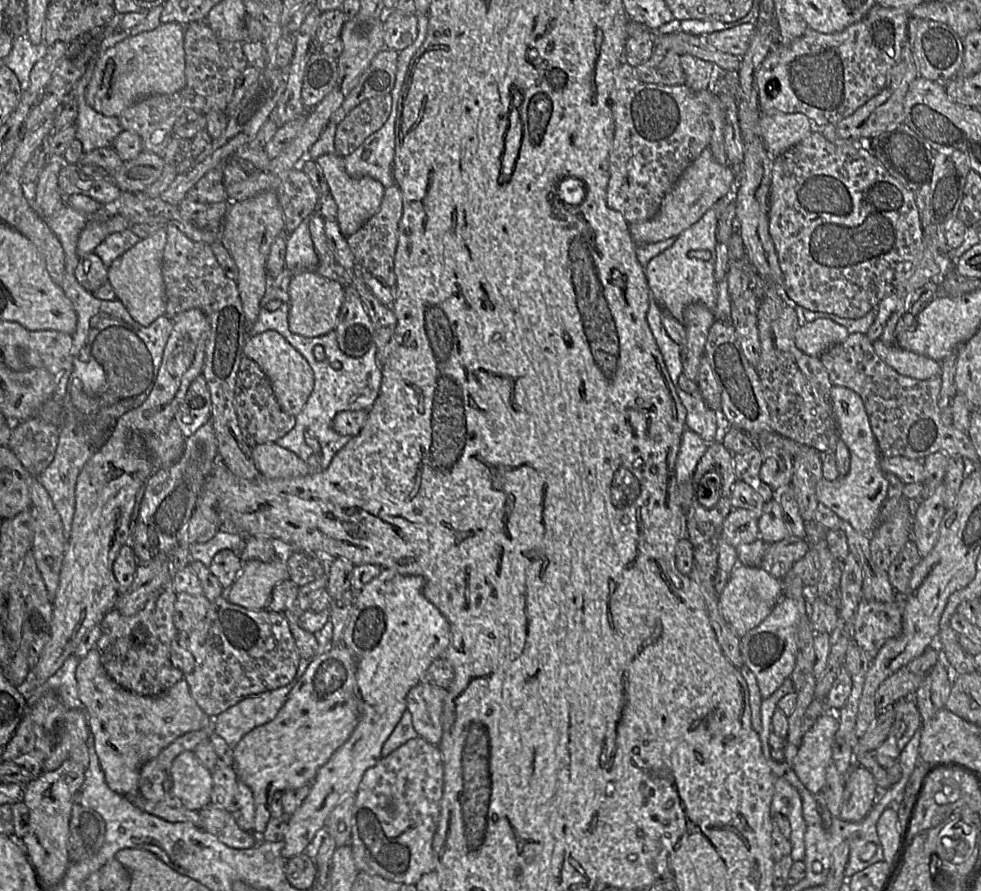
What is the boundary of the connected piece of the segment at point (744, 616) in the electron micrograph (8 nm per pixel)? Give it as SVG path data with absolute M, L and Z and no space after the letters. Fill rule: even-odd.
M737 565L731 571L727 584L719 593L719 611L725 622L741 639L769 616L782 595L784 591L781 579L759 567Z

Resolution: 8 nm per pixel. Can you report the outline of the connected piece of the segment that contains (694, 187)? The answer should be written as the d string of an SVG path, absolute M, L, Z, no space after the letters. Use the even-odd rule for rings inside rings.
M710 147L705 148L682 173L671 190L663 198L656 215L643 222L629 223L629 231L637 245L654 244L677 237L695 224L722 198L731 194L737 178L737 171L719 163Z

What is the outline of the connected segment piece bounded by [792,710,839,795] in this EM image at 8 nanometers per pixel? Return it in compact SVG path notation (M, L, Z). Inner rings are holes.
M825 711L804 734L792 762L797 778L813 795L825 786L838 725L837 712Z

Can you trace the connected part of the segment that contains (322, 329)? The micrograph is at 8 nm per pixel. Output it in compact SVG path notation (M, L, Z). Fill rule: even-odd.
M315 270L298 272L292 276L289 286L289 327L292 332L308 337L319 337L334 331L345 300L346 287L318 274Z

